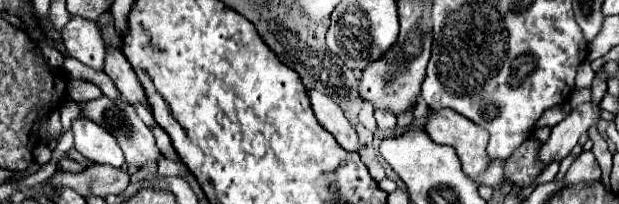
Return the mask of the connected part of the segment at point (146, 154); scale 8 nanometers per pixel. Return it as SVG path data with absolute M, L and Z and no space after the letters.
M99 97L99 99L91 99L83 105L85 109L85 117L95 121L97 125L105 127L119 143L119 147L123 149L125 153L125 163L131 167L135 165L137 169L143 169L145 163L149 161L155 161L161 157L157 145L155 145L155 137L153 137L153 131L139 119L139 115L135 113L135 109L129 105L129 103L123 103L119 99L109 99L109 97Z

